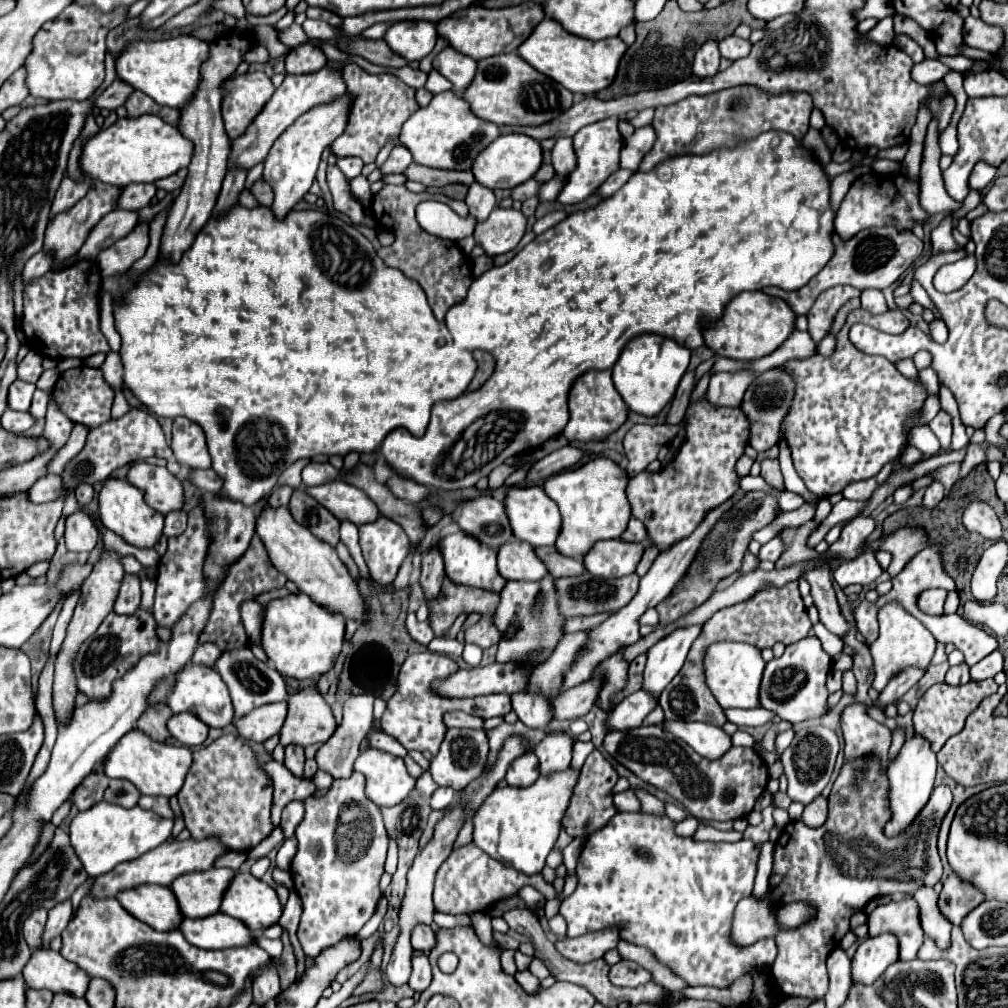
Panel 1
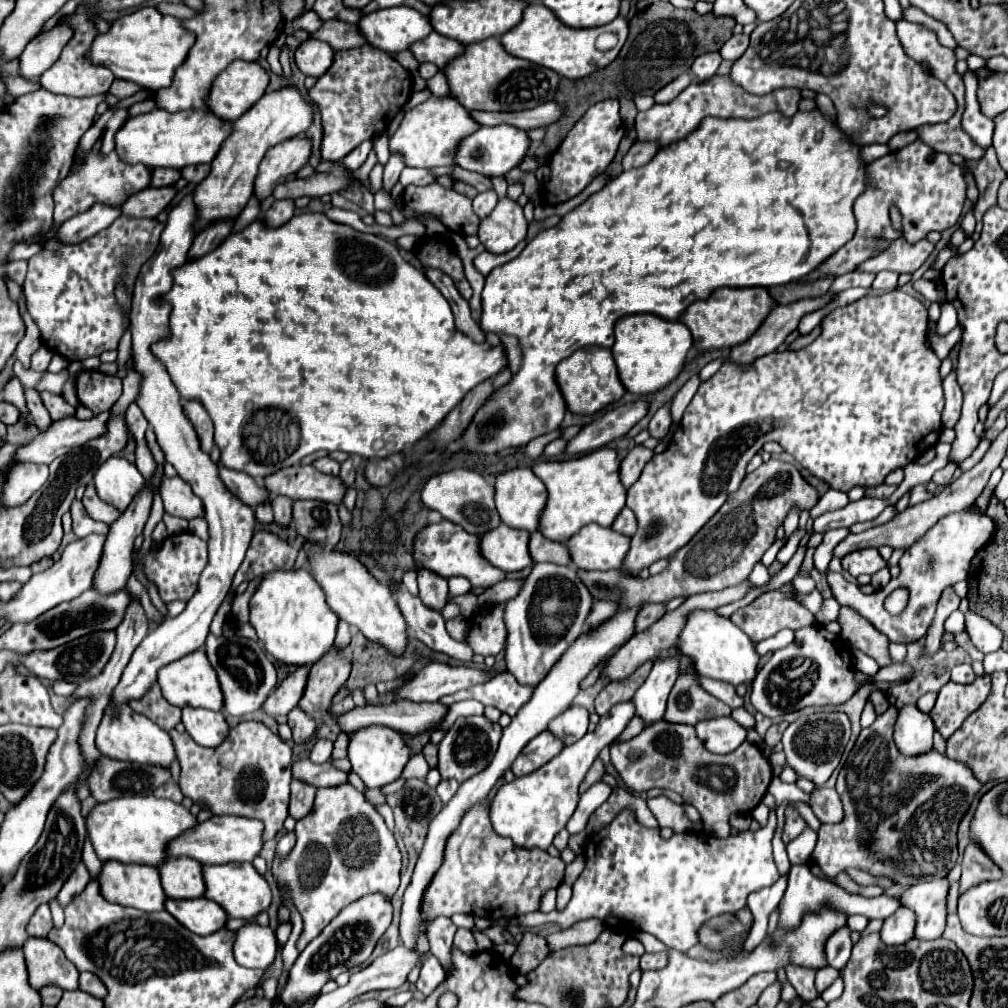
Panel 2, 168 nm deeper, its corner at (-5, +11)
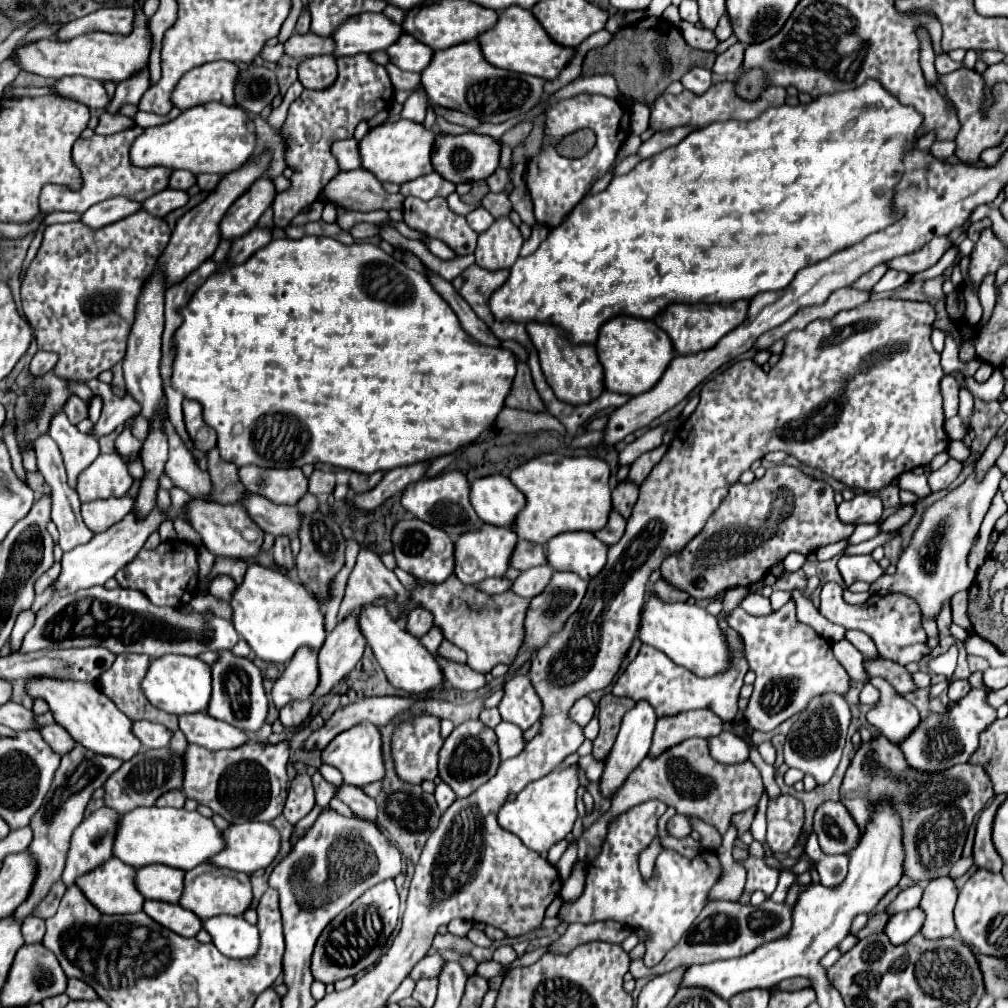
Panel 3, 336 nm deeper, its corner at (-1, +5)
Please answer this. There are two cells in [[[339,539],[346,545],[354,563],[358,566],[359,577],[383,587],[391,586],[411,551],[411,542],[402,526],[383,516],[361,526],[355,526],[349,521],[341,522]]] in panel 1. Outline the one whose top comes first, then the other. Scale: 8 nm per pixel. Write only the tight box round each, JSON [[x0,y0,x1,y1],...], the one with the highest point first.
[[359,516,411,586],[339,521,371,582]]

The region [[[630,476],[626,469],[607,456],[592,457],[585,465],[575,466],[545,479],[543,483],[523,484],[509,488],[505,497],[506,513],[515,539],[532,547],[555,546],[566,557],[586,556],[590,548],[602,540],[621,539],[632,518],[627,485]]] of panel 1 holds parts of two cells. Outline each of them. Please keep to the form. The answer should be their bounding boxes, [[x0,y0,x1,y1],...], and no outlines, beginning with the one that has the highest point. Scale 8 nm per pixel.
[[543,456,632,557],[505,483,562,547]]

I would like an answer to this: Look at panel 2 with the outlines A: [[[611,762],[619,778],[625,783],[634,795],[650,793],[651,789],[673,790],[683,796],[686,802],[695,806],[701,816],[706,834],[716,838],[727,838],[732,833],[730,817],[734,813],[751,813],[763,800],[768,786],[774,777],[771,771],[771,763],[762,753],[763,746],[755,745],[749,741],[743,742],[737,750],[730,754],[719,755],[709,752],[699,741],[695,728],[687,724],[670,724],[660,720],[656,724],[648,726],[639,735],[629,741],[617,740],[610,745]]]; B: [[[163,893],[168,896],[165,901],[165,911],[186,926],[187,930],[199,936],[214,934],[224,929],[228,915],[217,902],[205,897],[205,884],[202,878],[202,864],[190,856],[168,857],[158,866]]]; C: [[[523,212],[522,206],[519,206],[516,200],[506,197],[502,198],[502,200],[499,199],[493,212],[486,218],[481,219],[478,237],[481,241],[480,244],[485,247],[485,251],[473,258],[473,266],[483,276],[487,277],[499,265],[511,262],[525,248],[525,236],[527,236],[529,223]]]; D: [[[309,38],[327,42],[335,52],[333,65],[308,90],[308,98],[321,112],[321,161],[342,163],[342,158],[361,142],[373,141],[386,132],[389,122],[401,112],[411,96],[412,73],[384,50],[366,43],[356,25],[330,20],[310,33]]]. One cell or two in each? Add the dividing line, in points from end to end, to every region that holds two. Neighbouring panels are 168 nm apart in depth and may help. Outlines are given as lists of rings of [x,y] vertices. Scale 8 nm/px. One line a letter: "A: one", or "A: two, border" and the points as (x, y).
A: one
B: two, border (168, 897), (185, 898), (202, 897)
C: two, border (524, 241), (521, 240), (514, 247), (502, 253), (496, 254), (485, 251)
D: two, border (366, 43), (356, 47), (339, 49), (335, 52)

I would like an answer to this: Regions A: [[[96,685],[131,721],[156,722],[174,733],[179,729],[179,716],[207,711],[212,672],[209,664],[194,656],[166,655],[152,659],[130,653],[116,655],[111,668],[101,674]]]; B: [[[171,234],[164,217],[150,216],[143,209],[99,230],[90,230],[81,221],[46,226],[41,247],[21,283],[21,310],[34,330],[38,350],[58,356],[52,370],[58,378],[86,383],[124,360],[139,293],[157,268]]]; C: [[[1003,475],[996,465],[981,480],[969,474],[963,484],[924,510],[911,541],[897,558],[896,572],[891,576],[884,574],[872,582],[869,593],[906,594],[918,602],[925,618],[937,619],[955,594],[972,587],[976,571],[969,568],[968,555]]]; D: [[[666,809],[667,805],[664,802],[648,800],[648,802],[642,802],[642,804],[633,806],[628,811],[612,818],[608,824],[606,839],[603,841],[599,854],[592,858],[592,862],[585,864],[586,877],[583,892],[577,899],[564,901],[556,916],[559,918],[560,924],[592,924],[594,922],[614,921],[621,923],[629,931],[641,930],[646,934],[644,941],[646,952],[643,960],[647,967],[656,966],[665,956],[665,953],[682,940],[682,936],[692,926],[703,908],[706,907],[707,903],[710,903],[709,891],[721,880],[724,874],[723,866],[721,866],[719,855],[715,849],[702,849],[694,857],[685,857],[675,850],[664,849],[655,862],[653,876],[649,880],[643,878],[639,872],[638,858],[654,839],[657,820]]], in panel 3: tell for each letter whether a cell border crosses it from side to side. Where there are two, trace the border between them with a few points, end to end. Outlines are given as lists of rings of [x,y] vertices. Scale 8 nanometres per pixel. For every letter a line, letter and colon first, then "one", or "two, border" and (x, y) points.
A: two, border (152, 659), (140, 687), (144, 695), (154, 705), (164, 711), (173, 713), (177, 717)
B: one
C: one
D: one

